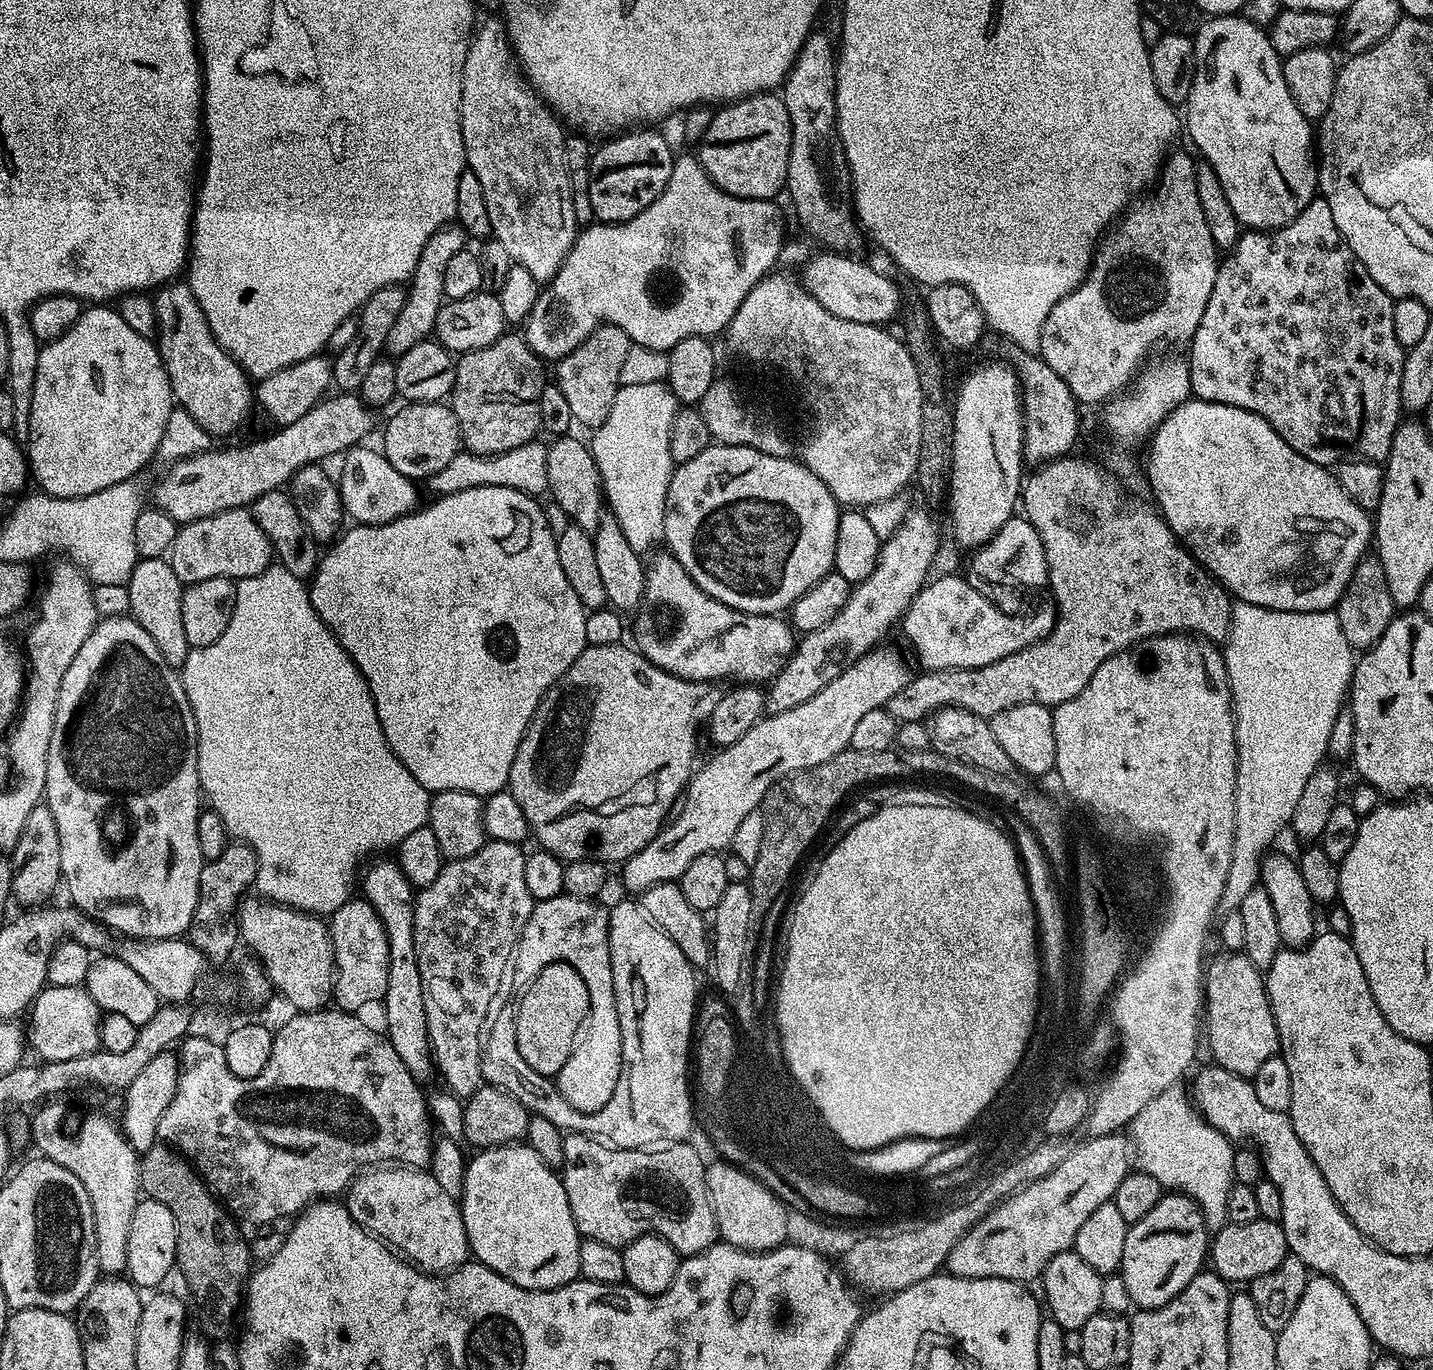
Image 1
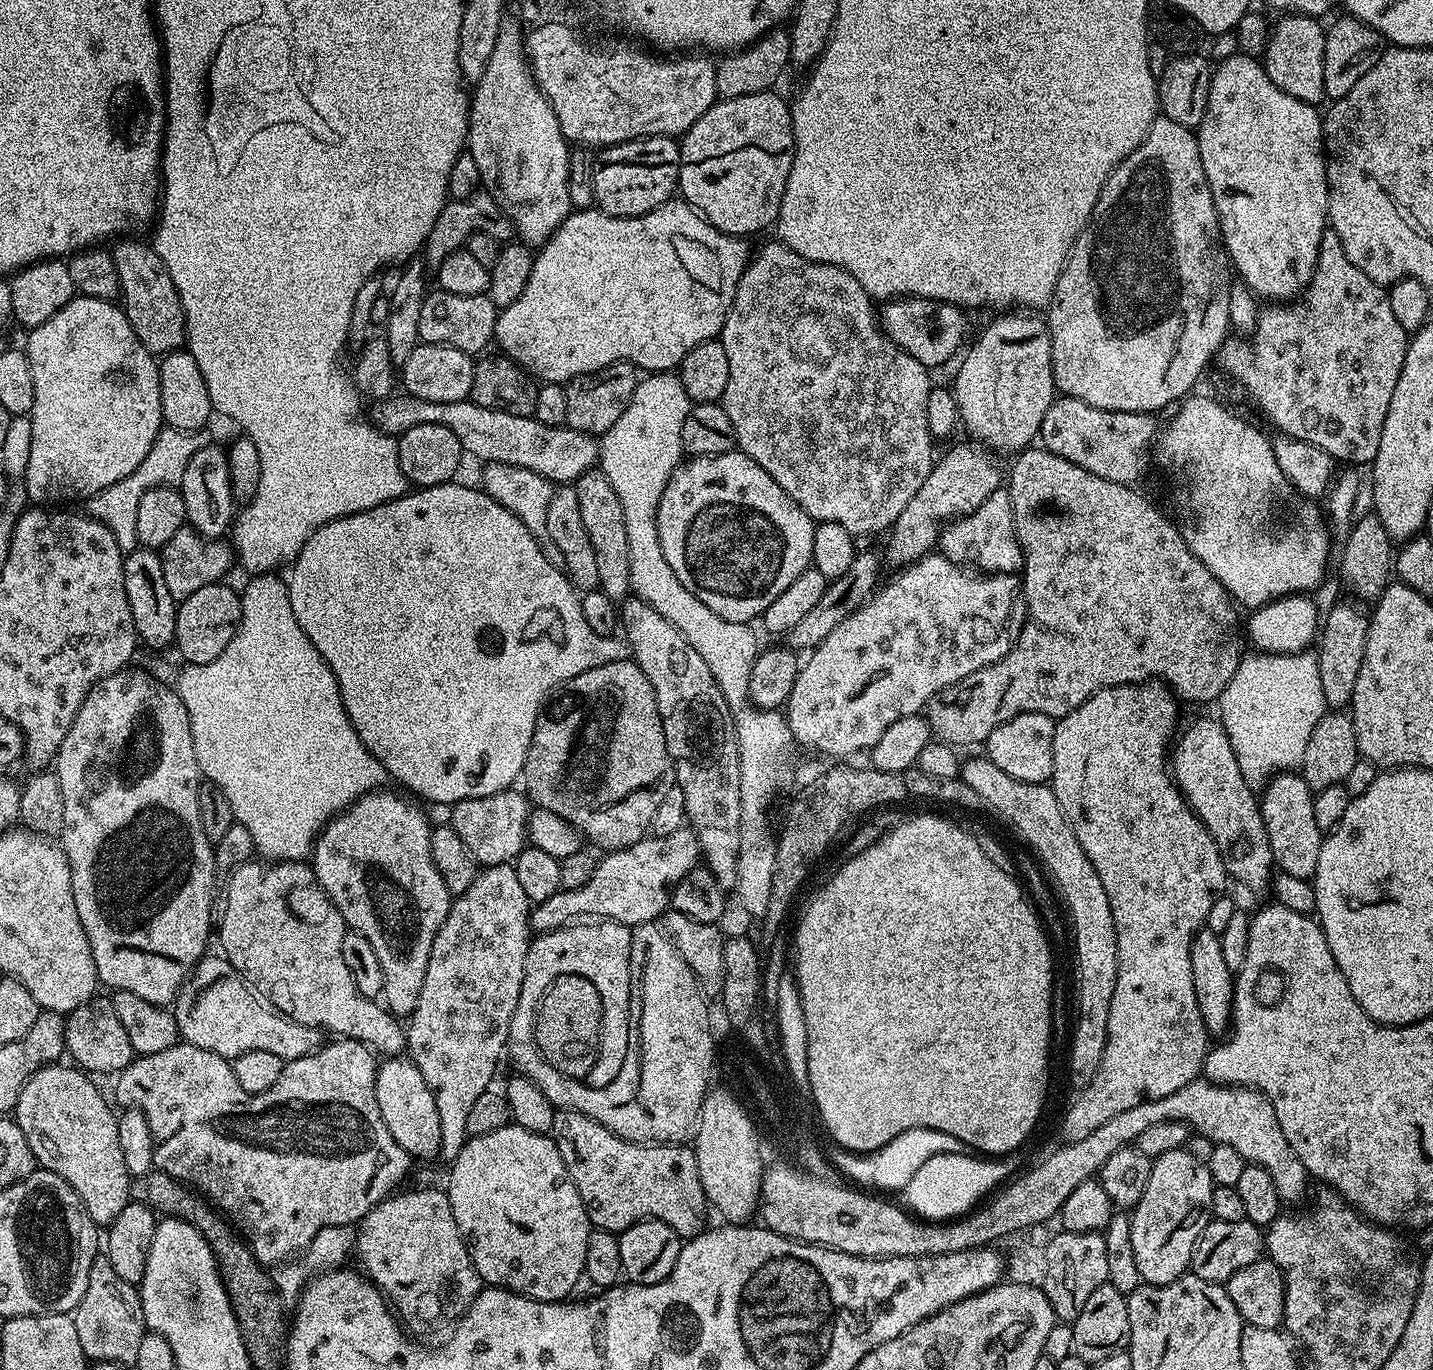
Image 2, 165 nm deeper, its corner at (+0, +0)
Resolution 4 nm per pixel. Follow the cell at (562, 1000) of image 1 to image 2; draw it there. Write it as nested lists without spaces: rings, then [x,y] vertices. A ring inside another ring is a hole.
[[[559,976],[540,996],[540,1008],[536,1012],[536,1045],[544,1056],[545,1065],[551,1071],[561,1072],[564,1076],[587,1077],[590,1066],[594,1066],[601,1018],[602,1002],[598,998],[598,990],[594,990],[593,984],[586,982],[586,978]]]

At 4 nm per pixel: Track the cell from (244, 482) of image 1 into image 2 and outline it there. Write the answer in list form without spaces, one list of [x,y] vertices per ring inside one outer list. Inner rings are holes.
[[[393,394],[375,405],[371,419],[381,432],[397,438],[404,435],[406,430],[414,430],[414,426],[446,426],[454,438],[458,438],[461,449],[472,456],[477,456],[484,464],[509,464],[526,470],[534,470],[534,474],[542,474],[542,478],[551,480],[553,485],[568,486],[582,474],[593,471],[600,458],[600,445],[597,437],[579,432],[567,426],[546,426],[538,422],[535,416],[519,416],[510,414],[503,408],[487,408],[476,404],[471,398],[462,402],[426,402],[426,398]]]

